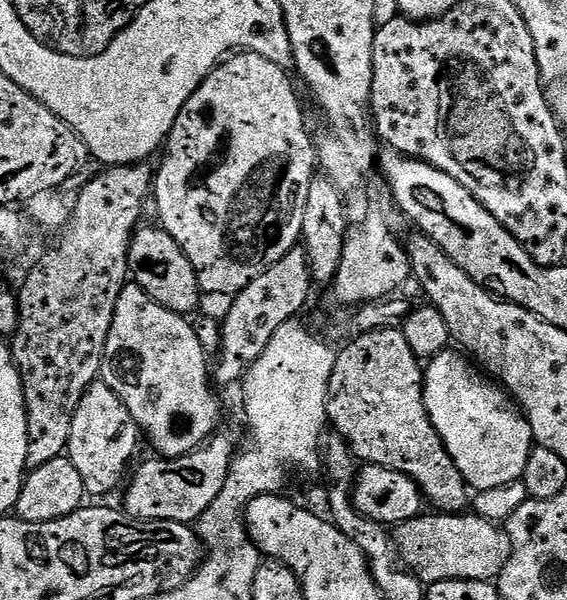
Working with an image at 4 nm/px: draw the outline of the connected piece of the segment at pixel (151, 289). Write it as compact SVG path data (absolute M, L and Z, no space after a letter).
M161 226L145 227L135 230L130 241L130 274L133 282L141 287L144 294L152 297L154 302L164 305L164 309L183 317L193 316L193 311L197 309L198 302L204 299L204 295L198 286L198 275L194 271L192 261L188 261L180 245Z

